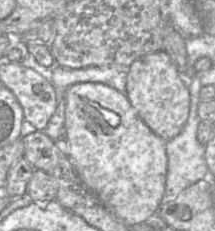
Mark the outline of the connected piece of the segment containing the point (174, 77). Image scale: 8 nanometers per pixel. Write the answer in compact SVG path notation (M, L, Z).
M164 50L141 56L131 64L127 74L126 96L142 121L165 141L176 137L188 119L189 89Z

